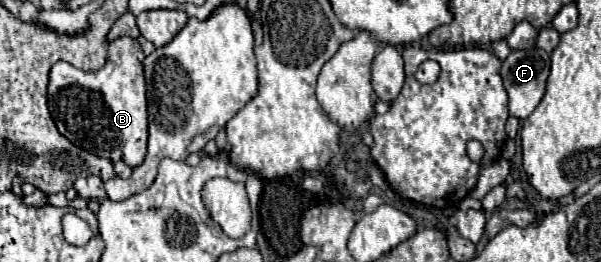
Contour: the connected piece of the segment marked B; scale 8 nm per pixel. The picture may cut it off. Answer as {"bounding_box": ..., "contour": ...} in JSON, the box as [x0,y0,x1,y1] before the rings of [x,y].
{"bounding_box":[49,37,147,167],"contour":[[[119,37],[111,43],[107,63],[97,71],[81,71],[73,65],[59,61],[49,73],[49,113],[59,129],[59,133],[73,145],[83,147],[89,153],[107,157],[111,161],[125,161],[129,167],[143,163],[147,153],[147,85],[143,75],[145,53],[137,39]]]}

